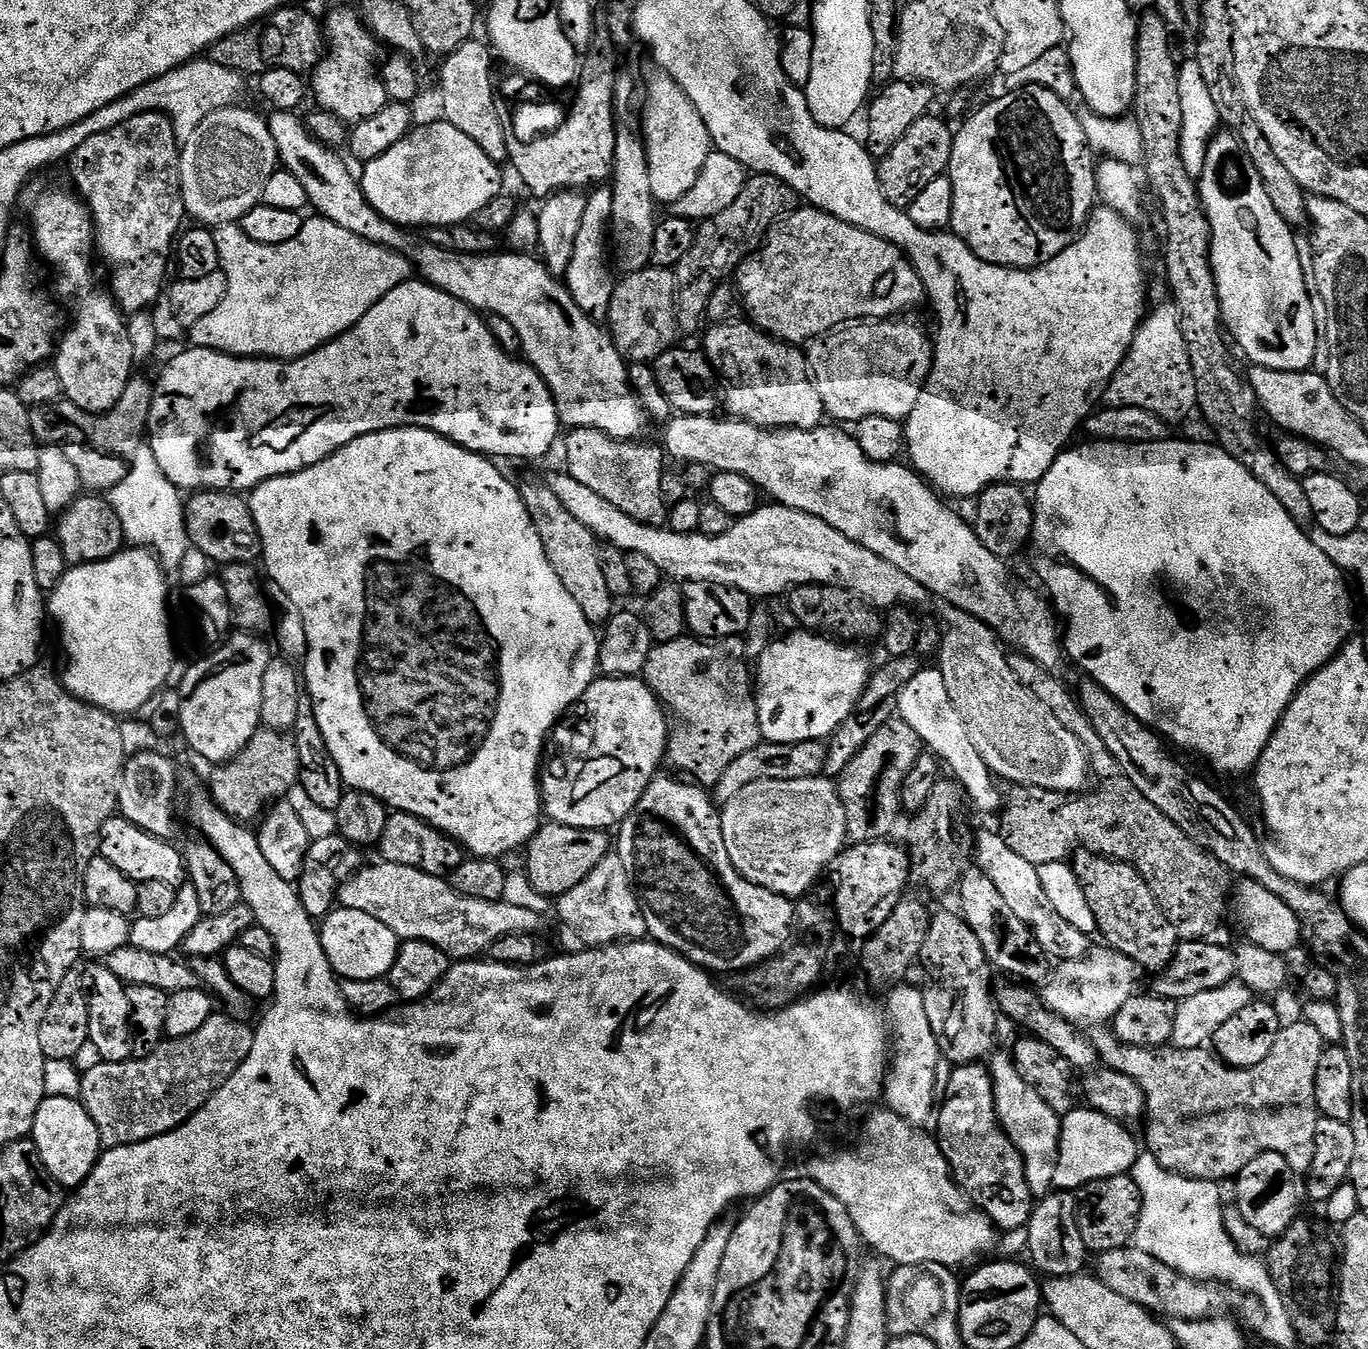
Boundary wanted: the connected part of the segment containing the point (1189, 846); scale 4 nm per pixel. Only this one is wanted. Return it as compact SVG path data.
M1012 650L1007 653L1007 657L1014 678L1018 678L1018 682L1022 682L1022 686L1026 686L1026 690L1030 690L1034 698L1042 698L1042 702L1050 706L1050 714L1054 714L1054 718L1058 718L1058 722L1062 722L1062 726L1066 726L1066 730L1070 730L1070 734L1074 734L1082 742L1082 746L1088 752L1090 772L1094 777L1094 784L1096 780L1096 789L1093 792L1088 792L1089 790L1051 792L1038 786L1013 787L1009 796L1007 793L998 816L1000 819L998 831L1006 846L1010 846L1014 854L1026 858L1026 862L1037 866L1059 865L1067 861L1079 848L1134 866L1138 874L1142 874L1146 886L1150 886L1170 926L1178 930L1181 941L1208 940L1211 932L1223 922L1224 912L1226 916L1230 908L1230 889L1234 880L1228 869L1222 866L1222 862L1218 862L1218 858L1214 858L1214 854L1198 846L1198 842L1189 838L1177 824L1170 822L1170 818L1166 818L1166 814L1162 814L1162 810L1158 810L1158 806L1154 806L1154 802L1150 802L1150 798L1146 798L1142 790L1138 790L1138 786L1134 786L1134 782L1126 778L1122 766L1118 766L1114 754L1110 754L1106 742L1102 742L1102 738L1088 721L1088 716L1080 707L1073 689L1071 692L1062 681L1058 680L1057 673L1053 669L1042 667L1025 652Z

